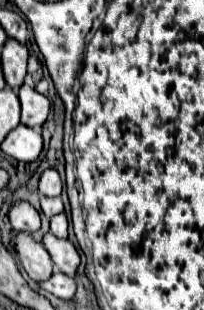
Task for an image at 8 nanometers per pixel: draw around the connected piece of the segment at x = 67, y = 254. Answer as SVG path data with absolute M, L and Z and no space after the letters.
M46 233L42 239L46 251L50 253L54 265L66 273L68 277L74 277L78 265L80 265L80 255L76 251L76 247L68 241L68 239L56 239L52 233Z

